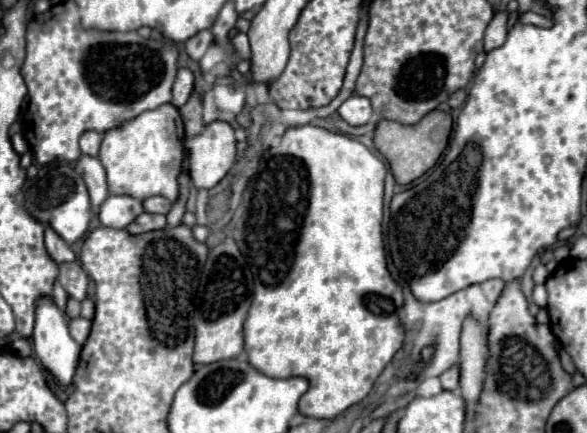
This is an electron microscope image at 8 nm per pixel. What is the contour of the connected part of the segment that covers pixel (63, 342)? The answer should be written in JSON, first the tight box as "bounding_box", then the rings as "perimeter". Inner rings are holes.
{"bounding_box":[33,299,81,391],"perimeter":[[[41,299],[37,303],[37,317],[35,317],[35,331],[33,331],[33,351],[35,357],[39,357],[39,361],[43,363],[43,367],[47,369],[47,373],[53,377],[55,385],[65,391],[75,377],[75,369],[77,369],[77,361],[79,361],[79,353],[81,347],[73,341],[73,337],[69,335],[69,327],[65,323],[63,313],[57,309],[53,299]]]}

